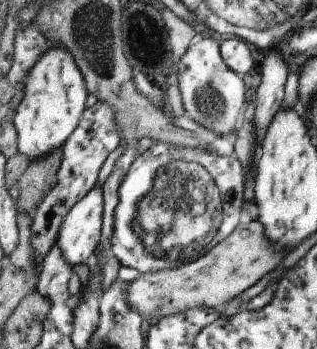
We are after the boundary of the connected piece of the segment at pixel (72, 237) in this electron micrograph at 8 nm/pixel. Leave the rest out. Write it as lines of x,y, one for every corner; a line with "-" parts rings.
94,185
93,189
69,212
65,218
65,222
62,225
61,232
59,234
58,245
62,247
64,256
70,265
85,264
86,260
96,252
99,248
103,235
103,222
105,221
105,190
103,185

